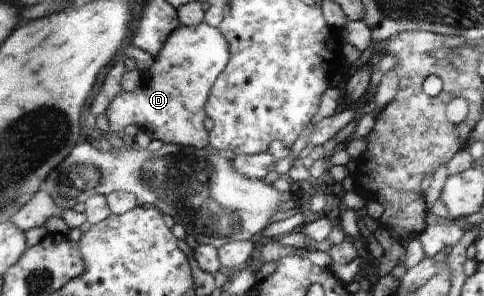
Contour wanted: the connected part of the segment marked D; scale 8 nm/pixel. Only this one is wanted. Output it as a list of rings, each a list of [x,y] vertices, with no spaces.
[[[206,22],[197,26],[181,26],[168,38],[159,56],[154,59],[153,66],[147,72],[149,79],[144,72],[141,87],[136,93],[121,91],[117,96],[117,101],[113,101],[109,106],[109,113],[106,112],[104,115],[109,119],[111,131],[121,131],[127,125],[137,123],[139,129],[143,130],[151,140],[158,140],[163,144],[207,147],[207,129],[203,125],[203,119],[207,115],[205,110],[207,97],[230,60],[231,51],[228,41],[218,28],[209,26]]]

